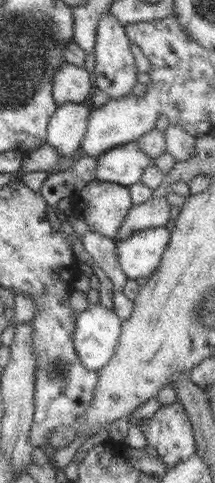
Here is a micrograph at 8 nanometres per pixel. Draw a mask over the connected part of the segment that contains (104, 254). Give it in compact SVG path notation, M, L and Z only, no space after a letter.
M89 230L82 237L82 243L94 262L101 265L101 269L114 285L115 292L122 292L130 277L125 274L122 268L117 240L97 231Z

